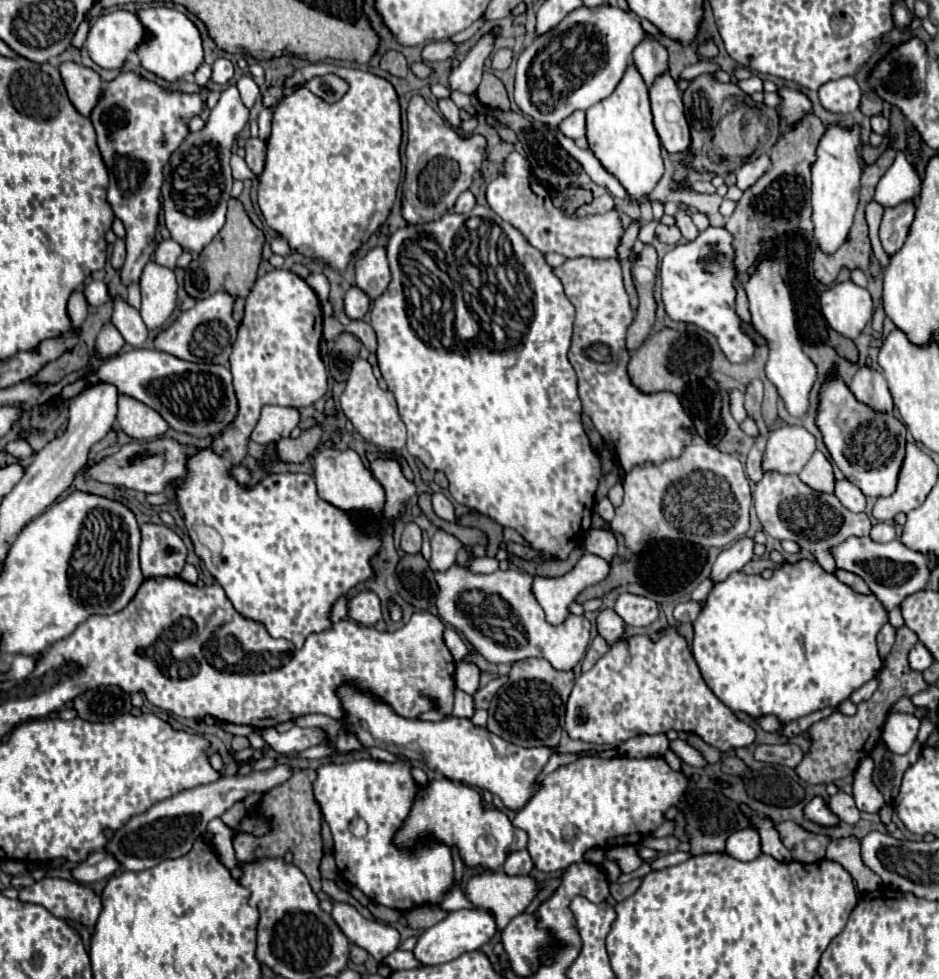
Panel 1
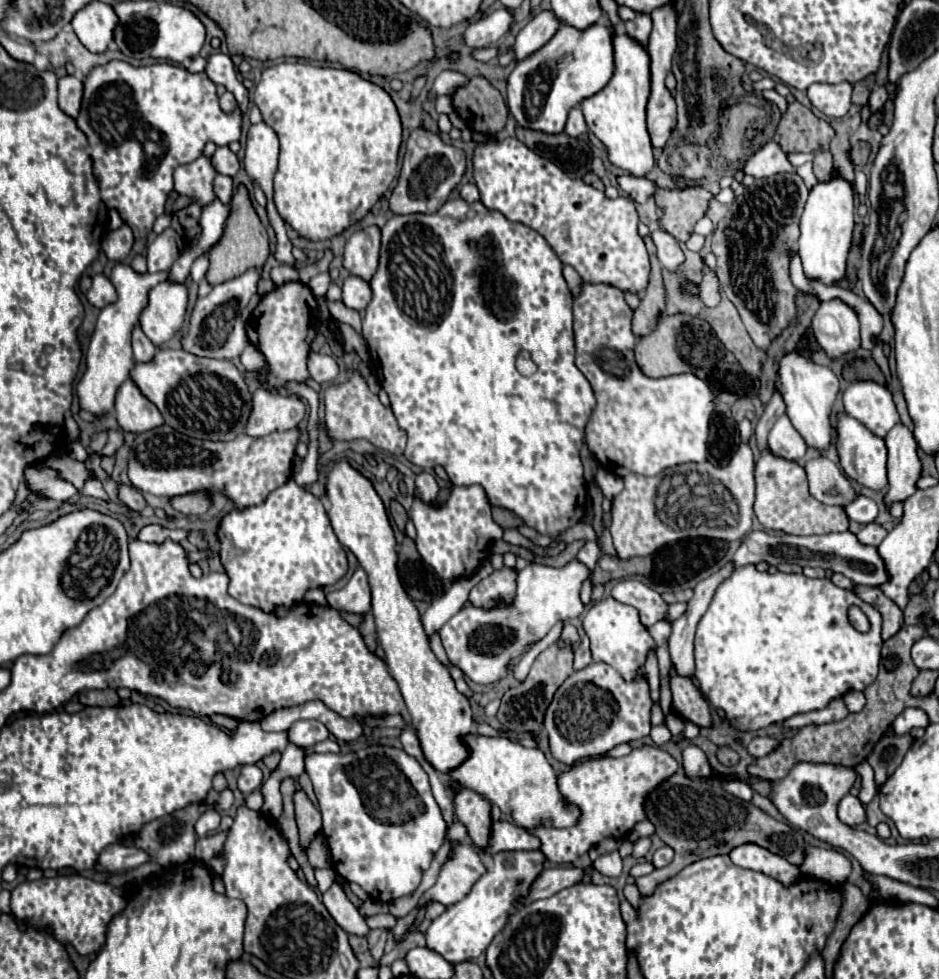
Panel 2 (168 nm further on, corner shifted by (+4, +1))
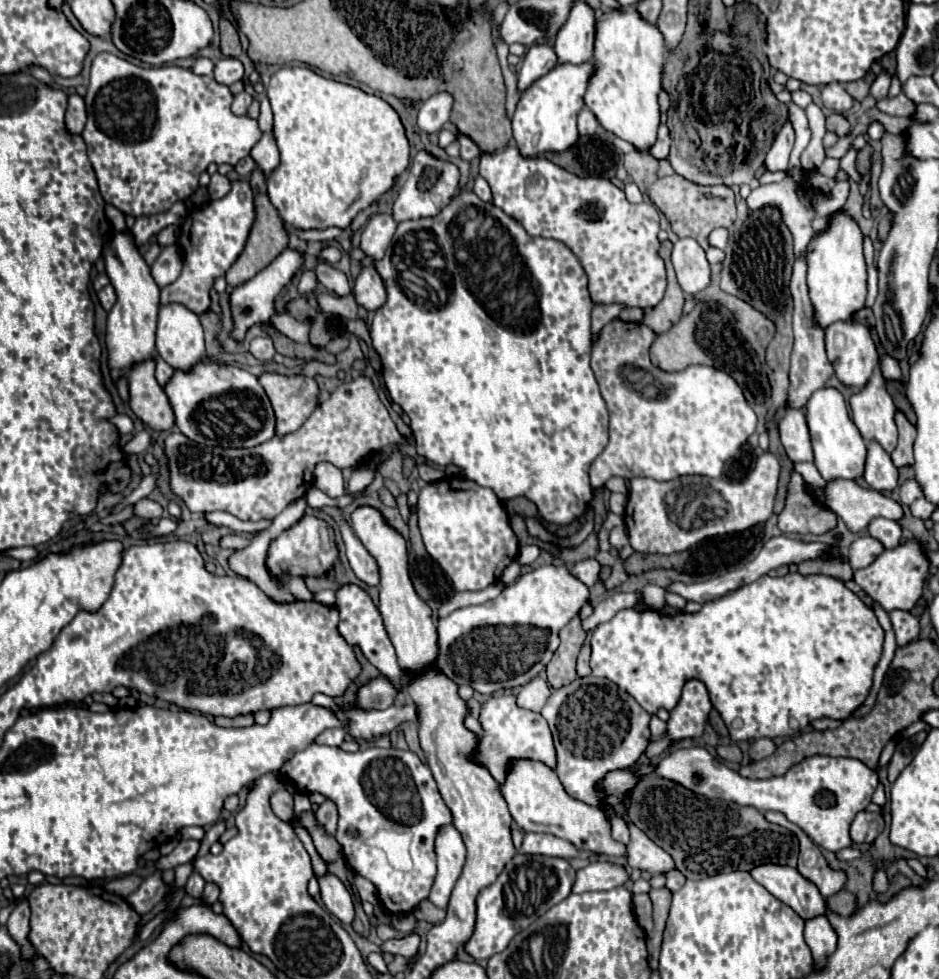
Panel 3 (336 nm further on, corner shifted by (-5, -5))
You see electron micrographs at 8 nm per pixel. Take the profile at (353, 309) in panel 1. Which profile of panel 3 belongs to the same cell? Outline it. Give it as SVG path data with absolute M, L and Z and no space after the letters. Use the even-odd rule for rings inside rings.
M366 265L356 283L354 283L354 297L358 301L360 307L364 307L366 311L376 311L378 307L384 305L386 301L386 291L384 291L384 283L378 275L378 271L374 269L374 265Z

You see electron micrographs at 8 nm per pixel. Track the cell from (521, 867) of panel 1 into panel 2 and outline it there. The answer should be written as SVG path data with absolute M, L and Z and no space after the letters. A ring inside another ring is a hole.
M503 851L485 857L487 873L473 885L469 895L465 895L455 905L447 907L441 917L437 917L427 929L427 947L443 955L451 963L461 963L479 957L493 937L505 927L509 913L519 907L519 901L529 895L533 881L543 871L545 855L541 851Z

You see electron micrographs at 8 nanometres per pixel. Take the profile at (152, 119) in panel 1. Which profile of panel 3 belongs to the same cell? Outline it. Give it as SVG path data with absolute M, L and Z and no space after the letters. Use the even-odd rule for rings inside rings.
M112 53L96 55L96 59L92 61L88 93L84 97L88 123L82 131L82 137L88 145L88 157L94 167L104 201L134 219L164 213L176 201L192 195L192 191L198 187L200 173L204 173L210 163L236 165L250 153L252 145L262 135L256 119L248 115L238 117L230 111L232 94L236 95L244 89L242 81L234 83L228 89L226 85L216 83L212 77L202 77L182 67L144 69L118 59Z

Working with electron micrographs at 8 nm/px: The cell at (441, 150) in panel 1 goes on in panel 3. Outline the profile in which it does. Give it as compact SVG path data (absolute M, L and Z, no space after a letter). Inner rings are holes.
M418 151L410 165L410 175L398 193L398 199L394 201L394 219L408 221L408 219L422 219L422 217L434 217L438 215L456 195L460 183L460 171L454 163L438 159L430 155L428 151Z

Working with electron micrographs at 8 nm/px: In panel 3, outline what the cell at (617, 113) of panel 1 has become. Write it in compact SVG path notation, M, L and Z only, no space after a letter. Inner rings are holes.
M620 9L604 13L596 23L596 45L594 45L594 65L596 73L594 79L590 79L590 87L586 91L584 103L586 107L596 115L598 123L614 133L616 137L632 143L636 151L646 153L656 143L656 131L660 125L660 105L658 105L658 93L662 89L662 71L666 63L666 45L656 25L646 23L634 9Z

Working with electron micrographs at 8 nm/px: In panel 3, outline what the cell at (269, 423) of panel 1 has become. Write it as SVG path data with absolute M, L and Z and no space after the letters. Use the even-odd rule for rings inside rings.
M264 373L260 377L260 385L274 407L276 435L298 431L318 405L318 385L310 377Z

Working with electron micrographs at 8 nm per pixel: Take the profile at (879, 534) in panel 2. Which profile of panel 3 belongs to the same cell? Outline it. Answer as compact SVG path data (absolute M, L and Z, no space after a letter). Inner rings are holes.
M860 537L858 541L854 541L850 545L850 565L852 569L862 569L862 567L868 567L880 553L884 551L882 543L874 537Z

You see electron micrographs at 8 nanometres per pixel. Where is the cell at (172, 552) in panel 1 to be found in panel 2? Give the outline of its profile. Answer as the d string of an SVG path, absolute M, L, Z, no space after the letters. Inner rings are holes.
M147 525L139 531L141 541L155 541L155 543L163 543L165 539L181 541L185 537L187 537L187 531L183 531L183 529L167 529L167 527L159 527L159 525Z

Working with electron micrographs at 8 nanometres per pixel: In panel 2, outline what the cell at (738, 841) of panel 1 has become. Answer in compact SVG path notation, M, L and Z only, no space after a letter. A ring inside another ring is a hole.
M753 843L735 847L729 857L735 865L769 875L775 881L779 881L783 887L789 887L799 879L799 867L789 865L789 861L785 861L783 857L777 857L777 855L769 853L767 849L753 845Z

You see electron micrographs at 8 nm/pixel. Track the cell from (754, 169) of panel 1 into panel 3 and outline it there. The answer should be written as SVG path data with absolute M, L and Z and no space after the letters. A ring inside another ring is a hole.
M786 123L780 133L776 135L768 155L766 155L766 169L768 171L786 171L788 169L788 159L790 159L790 151L794 145L794 129L790 123Z

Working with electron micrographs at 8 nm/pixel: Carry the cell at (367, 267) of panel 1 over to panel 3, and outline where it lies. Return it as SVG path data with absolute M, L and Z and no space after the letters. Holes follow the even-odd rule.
M374 215L362 231L360 249L368 259L380 261L396 231L396 221L390 215Z

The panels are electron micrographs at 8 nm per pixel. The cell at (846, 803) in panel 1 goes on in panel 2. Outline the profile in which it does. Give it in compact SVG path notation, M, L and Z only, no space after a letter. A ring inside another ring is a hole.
M847 795L839 803L839 819L849 827L857 827L867 821L867 811L863 809L863 805L857 797Z

